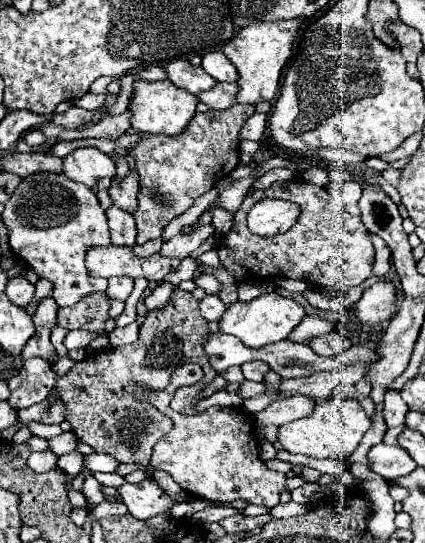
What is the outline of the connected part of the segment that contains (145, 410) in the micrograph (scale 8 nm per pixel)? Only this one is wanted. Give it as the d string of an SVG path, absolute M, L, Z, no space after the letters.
M175 289L167 307L149 311L135 343L105 349L75 363L67 375L57 379L55 389L67 405L65 417L77 439L91 445L97 453L115 457L119 463L137 463L139 467L147 467L153 445L169 433L173 421L153 405L137 401L133 389L165 389L171 373L185 363L207 367L209 385L217 373L209 365L209 357L205 357L205 337L209 337L209 325L199 315L199 299L183 289Z

